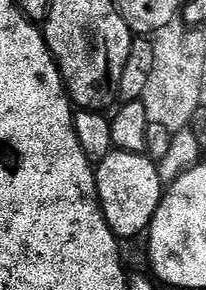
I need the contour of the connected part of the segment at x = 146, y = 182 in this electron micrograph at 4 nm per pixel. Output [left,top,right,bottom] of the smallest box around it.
[96,152,164,238]

